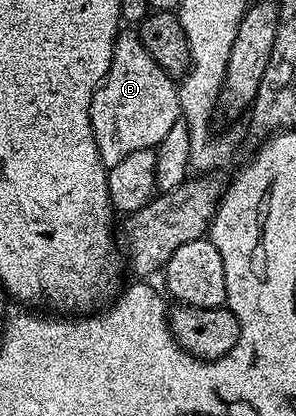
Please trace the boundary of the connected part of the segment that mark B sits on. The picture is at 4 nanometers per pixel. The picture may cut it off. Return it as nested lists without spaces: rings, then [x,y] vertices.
[[[121,32],[114,43],[104,82],[92,92],[90,103],[90,123],[104,166],[118,163],[118,159],[130,155],[130,151],[155,149],[181,117],[177,82],[150,59],[150,51],[142,47],[135,32]]]

